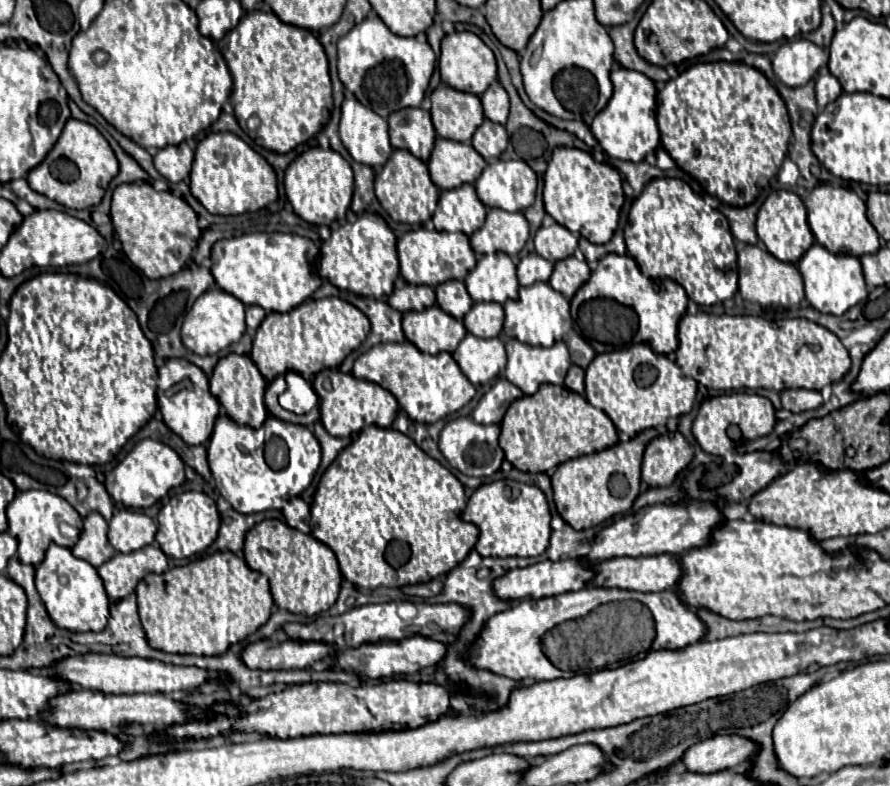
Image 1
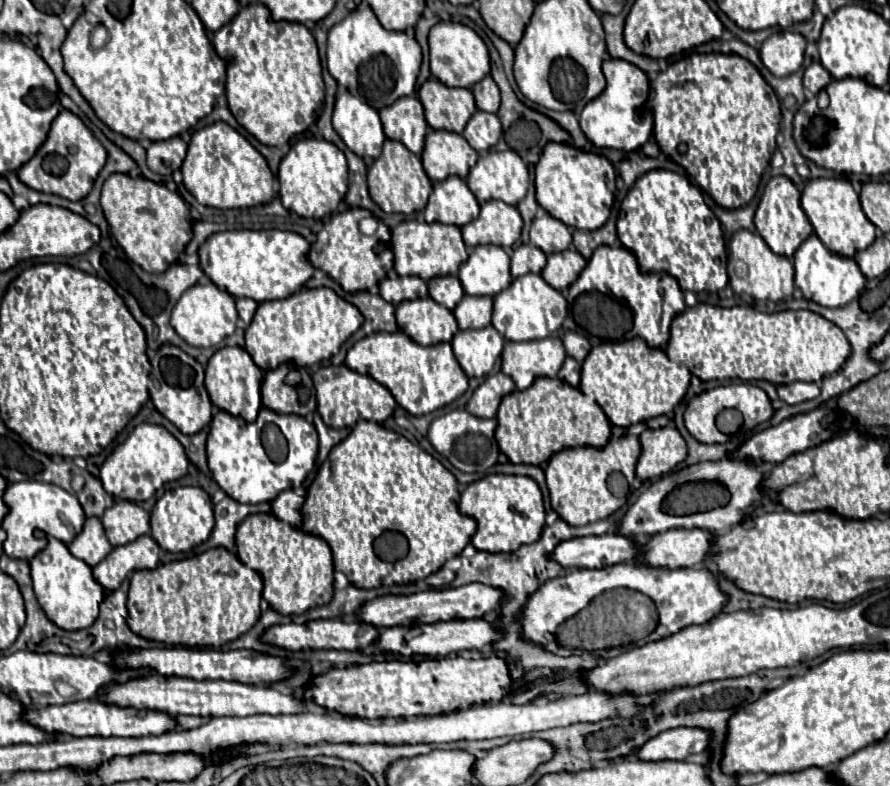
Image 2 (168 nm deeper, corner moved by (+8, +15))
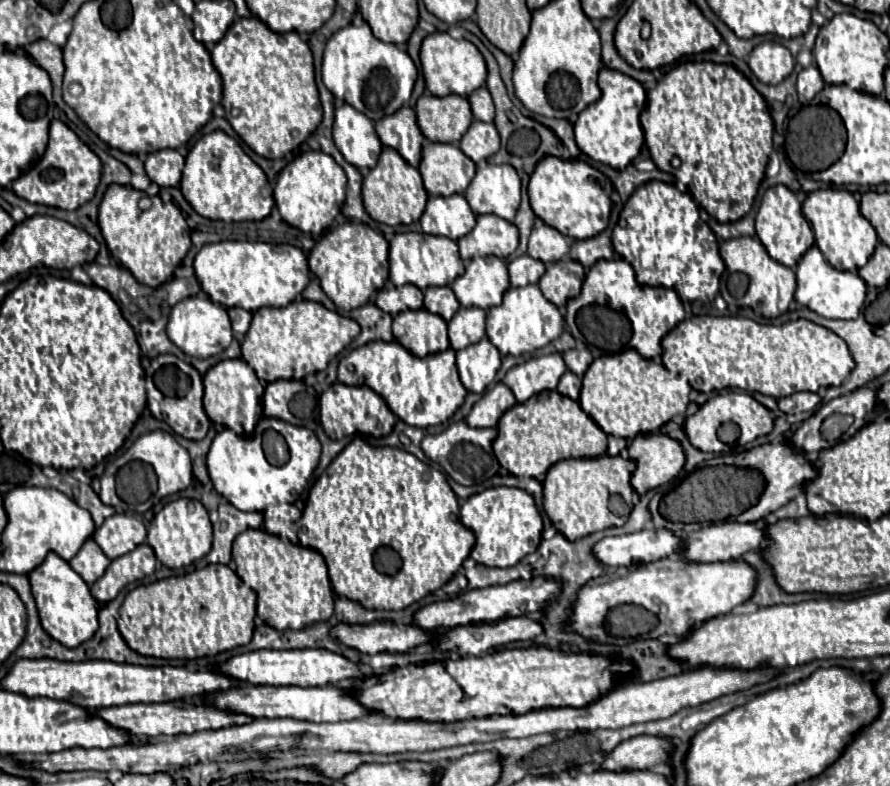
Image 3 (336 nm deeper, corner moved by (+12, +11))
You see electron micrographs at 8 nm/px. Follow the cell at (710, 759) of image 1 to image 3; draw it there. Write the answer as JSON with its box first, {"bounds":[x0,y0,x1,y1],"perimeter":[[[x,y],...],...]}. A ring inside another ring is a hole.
{"bounds":[599,736,671,770],"perimeter":[[[635,736],[633,740],[621,742],[605,760],[599,764],[603,770],[649,770],[655,764],[665,764],[669,758],[671,742],[655,736]]]}

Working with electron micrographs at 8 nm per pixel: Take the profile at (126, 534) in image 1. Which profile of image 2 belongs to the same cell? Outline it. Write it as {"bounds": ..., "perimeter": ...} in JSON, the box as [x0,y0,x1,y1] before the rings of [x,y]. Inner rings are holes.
{"bounds":[101,500,151,546],"perimeter":[[[117,500],[111,508],[105,510],[101,522],[113,546],[133,542],[135,538],[151,532],[149,514],[139,504],[129,500]]]}

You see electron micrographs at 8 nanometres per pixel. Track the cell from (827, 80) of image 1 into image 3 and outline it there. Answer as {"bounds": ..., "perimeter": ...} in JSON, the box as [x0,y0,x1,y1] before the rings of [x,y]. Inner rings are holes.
{"bounds":[797,66,825,102],"perimeter":[[[817,66],[803,68],[803,70],[799,72],[799,76],[797,76],[797,92],[799,92],[799,96],[801,96],[805,102],[813,100],[813,96],[815,96],[817,92],[821,92],[823,86],[825,86],[825,82],[823,82],[821,72],[819,72]]]}

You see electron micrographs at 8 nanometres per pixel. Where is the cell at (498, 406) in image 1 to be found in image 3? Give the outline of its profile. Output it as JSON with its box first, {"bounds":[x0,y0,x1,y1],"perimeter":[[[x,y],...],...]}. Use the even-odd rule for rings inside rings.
{"bounds":[467,382,517,428],"perimeter":[[[499,382],[489,388],[483,398],[473,406],[471,414],[467,416],[467,424],[473,428],[495,428],[503,412],[515,404],[517,400],[513,392],[503,382]]]}

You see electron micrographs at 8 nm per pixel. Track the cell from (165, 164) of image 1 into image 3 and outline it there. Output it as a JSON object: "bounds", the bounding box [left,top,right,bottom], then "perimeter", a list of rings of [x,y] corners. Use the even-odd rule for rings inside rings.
{"bounds":[145,150,185,188],"perimeter":[[[159,150],[159,152],[151,152],[147,156],[145,172],[161,188],[179,186],[183,164],[185,164],[185,160],[177,150]]]}

